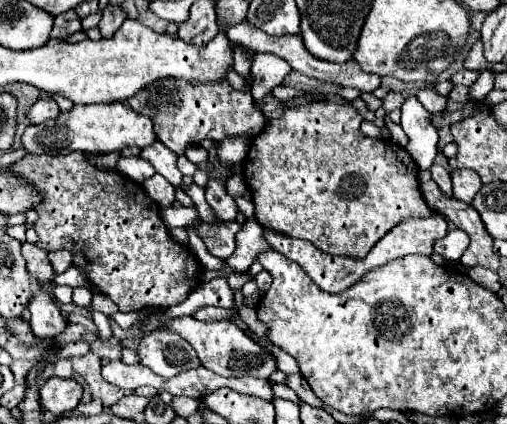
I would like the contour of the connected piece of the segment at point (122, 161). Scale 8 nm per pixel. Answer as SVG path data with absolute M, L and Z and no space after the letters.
M119 157L117 169L119 169L119 173L127 175L129 179L133 179L137 183L143 183L145 179L155 175L153 165L141 157Z

